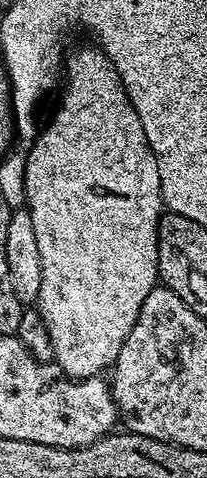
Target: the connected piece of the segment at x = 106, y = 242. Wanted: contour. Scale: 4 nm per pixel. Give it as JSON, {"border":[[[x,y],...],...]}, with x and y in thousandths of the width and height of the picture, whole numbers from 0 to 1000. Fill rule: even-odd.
{"border":[[[459,94],[396,100],[386,115],[343,115],[319,123],[329,192],[295,203],[290,226],[256,236],[251,251],[217,262],[213,274],[203,266],[126,316],[135,335],[116,370],[116,423],[145,446],[145,462],[164,467],[164,490],[184,496],[184,538],[203,538],[203,600],[184,605],[164,642],[188,651],[203,672],[222,672],[222,688],[242,688],[251,751],[333,793],[396,795],[478,787],[556,762],[609,705],[628,705],[628,688],[647,688],[647,672],[667,672],[686,630],[705,630],[705,621],[725,621],[734,607],[763,598],[763,471],[783,418],[754,322],[705,295],[705,270],[686,270],[686,253],[667,253],[667,236],[647,236],[638,213],[589,178],[589,161],[570,161],[570,144],[551,144],[531,119],[512,119],[512,111]]]}

